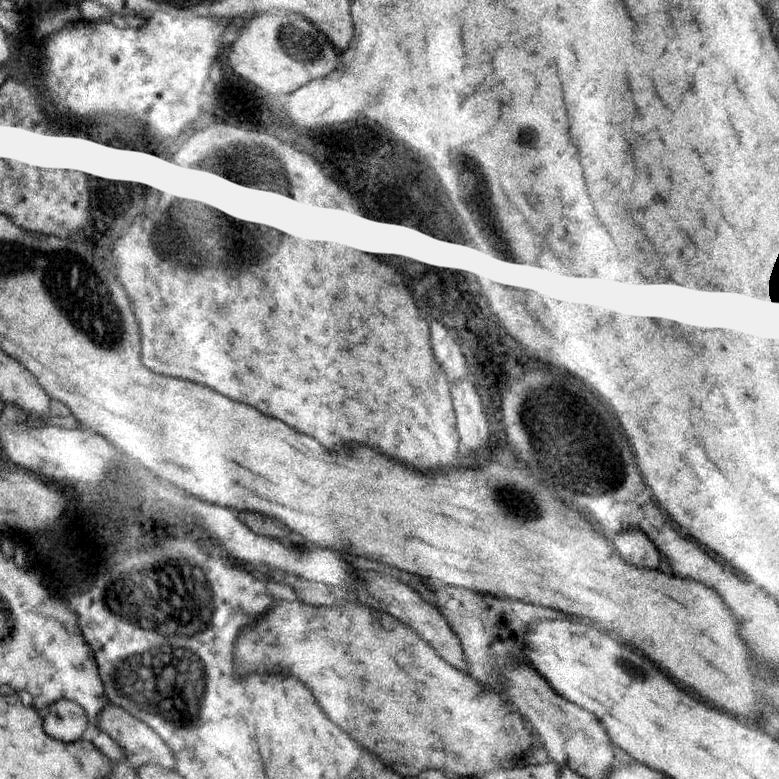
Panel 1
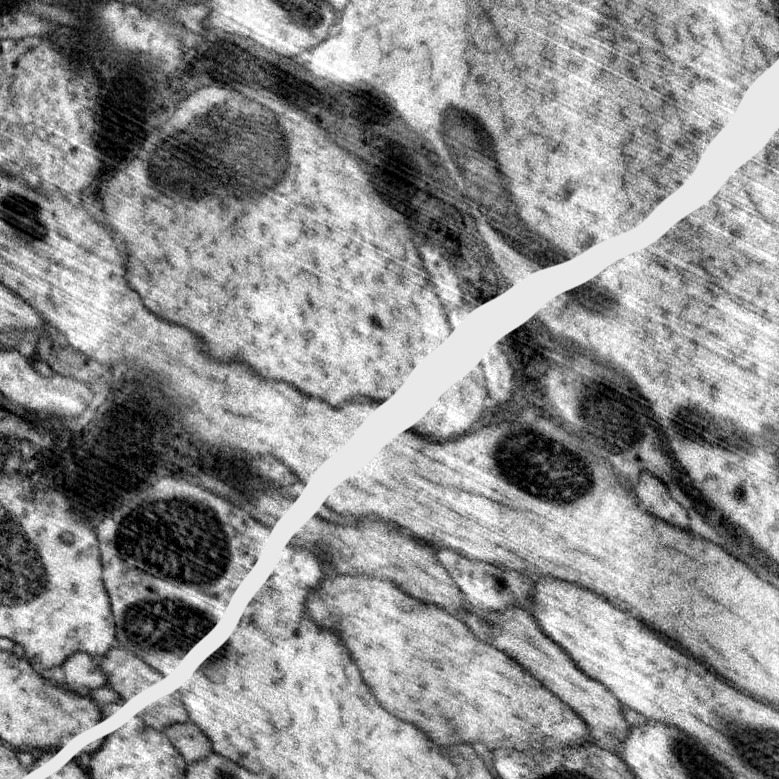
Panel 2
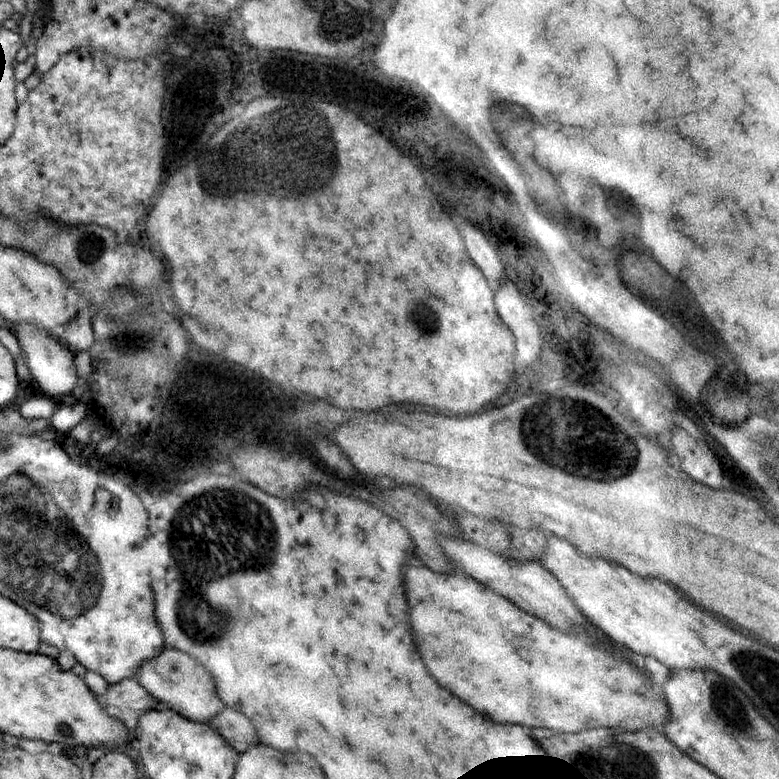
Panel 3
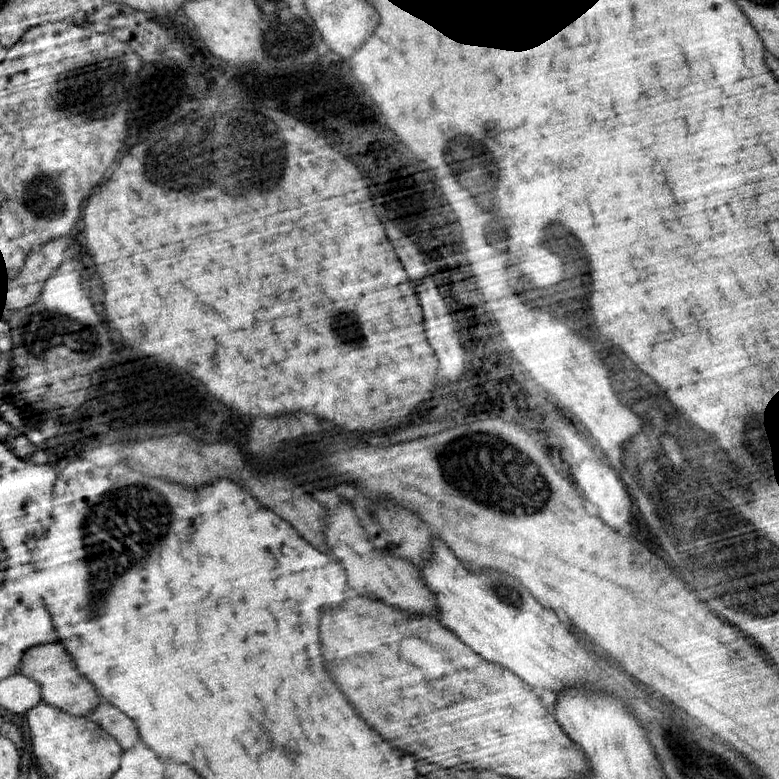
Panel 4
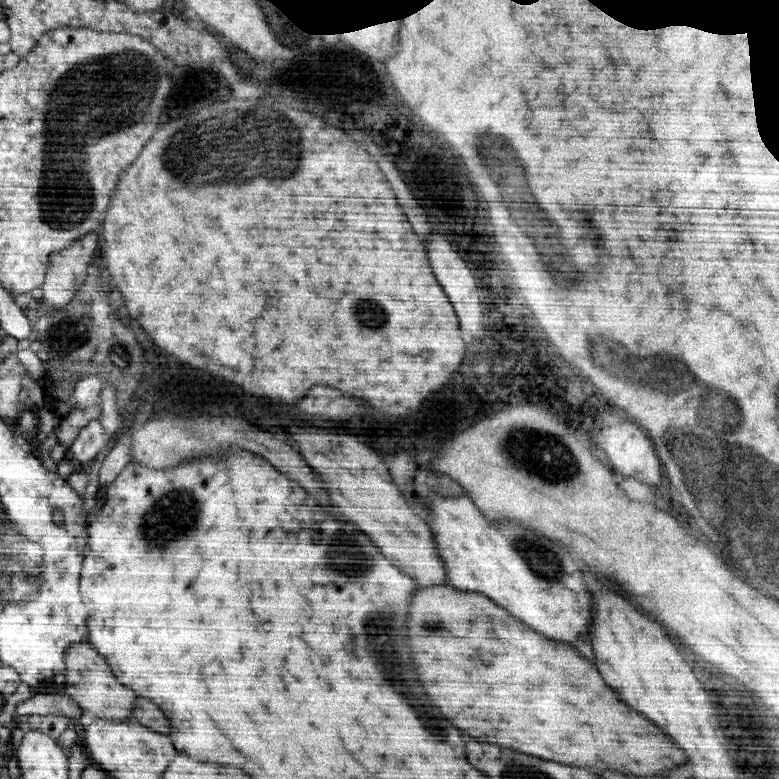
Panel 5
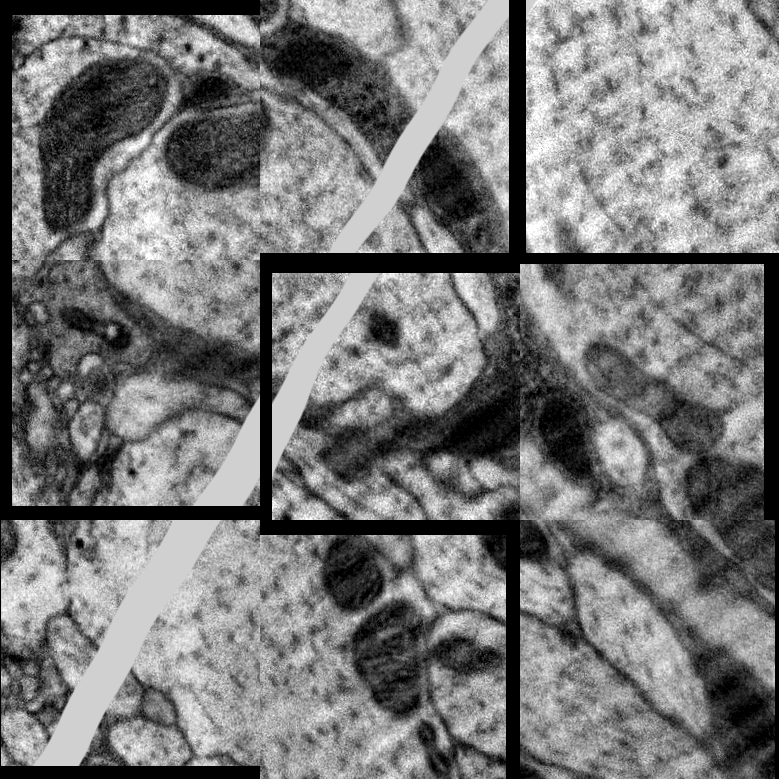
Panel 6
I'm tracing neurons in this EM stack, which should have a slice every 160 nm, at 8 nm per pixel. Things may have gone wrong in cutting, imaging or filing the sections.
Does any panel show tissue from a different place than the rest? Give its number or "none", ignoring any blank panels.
none

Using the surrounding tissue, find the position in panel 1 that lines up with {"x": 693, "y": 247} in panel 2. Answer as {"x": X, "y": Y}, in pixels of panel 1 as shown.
{"x": 678, "y": 256}

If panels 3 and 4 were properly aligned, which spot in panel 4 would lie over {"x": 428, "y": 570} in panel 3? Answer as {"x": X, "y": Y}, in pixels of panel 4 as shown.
{"x": 334, "y": 590}

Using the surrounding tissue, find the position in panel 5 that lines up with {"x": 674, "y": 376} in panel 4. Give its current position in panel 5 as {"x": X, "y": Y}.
{"x": 704, "y": 347}

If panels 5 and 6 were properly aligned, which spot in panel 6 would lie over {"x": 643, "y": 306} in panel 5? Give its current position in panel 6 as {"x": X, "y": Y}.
{"x": 636, "y": 315}

